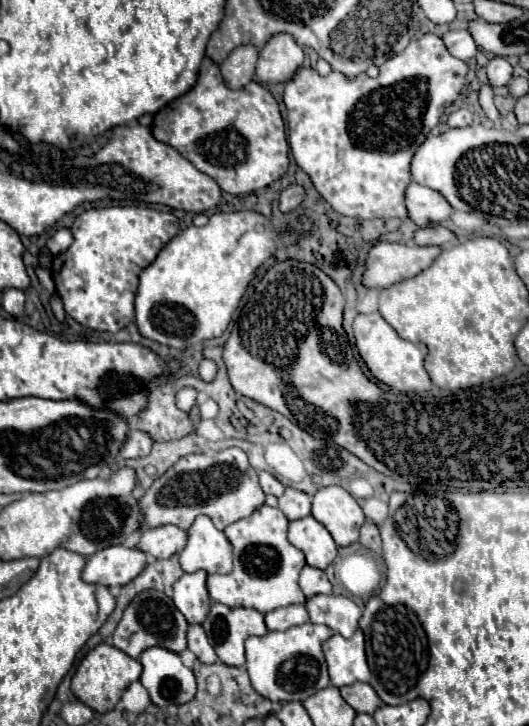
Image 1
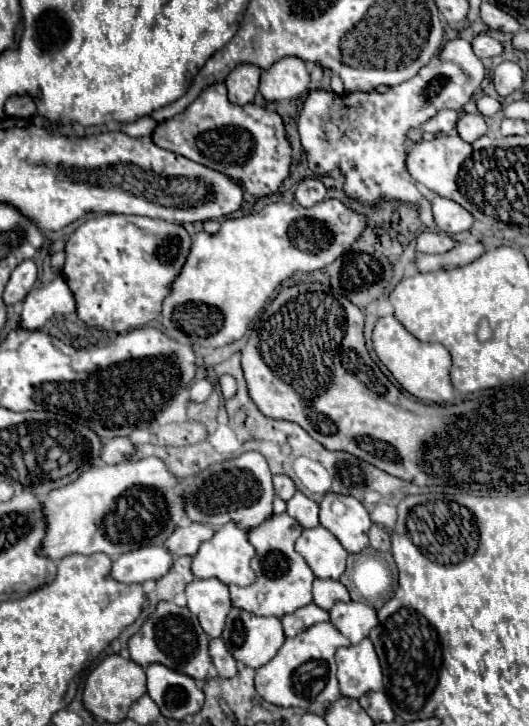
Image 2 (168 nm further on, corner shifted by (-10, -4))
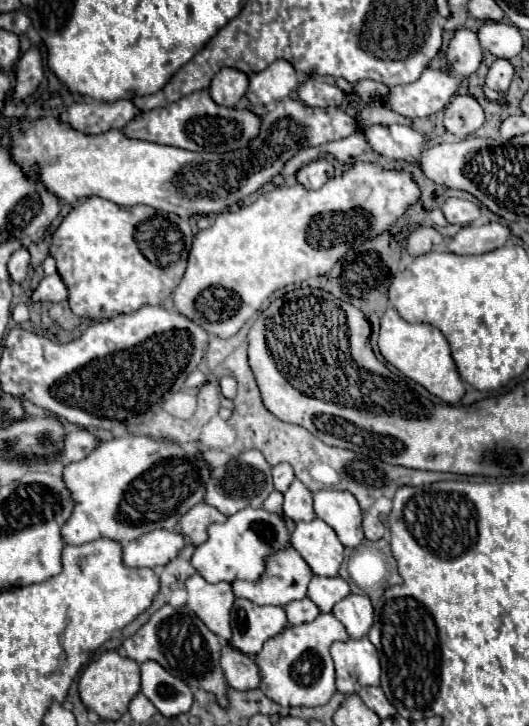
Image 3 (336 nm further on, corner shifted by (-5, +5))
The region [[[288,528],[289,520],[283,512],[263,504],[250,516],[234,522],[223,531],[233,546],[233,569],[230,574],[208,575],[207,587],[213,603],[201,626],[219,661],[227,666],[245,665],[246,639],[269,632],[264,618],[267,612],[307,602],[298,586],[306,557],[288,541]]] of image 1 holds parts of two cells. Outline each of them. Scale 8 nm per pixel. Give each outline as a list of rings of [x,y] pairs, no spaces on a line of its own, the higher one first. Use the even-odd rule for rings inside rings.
[[[266,504],[225,528],[223,532],[233,546],[233,569],[230,574],[208,575],[207,587],[213,603],[222,603],[230,608],[252,608],[266,615],[283,606],[307,602],[298,586],[306,557],[288,541],[288,528],[286,515],[277,507]]]
[[[212,603],[209,614],[201,626],[204,628],[219,661],[227,664],[227,666],[237,667],[245,665],[247,662],[245,655],[246,639],[252,636],[264,636],[269,632],[264,616],[265,614],[252,608],[230,608],[230,606],[222,603]]]

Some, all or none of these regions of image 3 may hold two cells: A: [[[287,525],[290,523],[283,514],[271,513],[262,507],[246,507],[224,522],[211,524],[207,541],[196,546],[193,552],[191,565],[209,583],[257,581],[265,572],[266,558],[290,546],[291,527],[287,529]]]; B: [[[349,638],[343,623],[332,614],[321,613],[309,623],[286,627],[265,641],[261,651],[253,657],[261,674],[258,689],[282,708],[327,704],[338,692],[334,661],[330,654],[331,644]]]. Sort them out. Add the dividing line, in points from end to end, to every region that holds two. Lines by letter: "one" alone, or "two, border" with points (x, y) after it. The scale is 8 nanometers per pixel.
A: one
B: one

